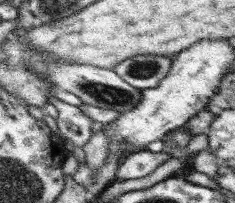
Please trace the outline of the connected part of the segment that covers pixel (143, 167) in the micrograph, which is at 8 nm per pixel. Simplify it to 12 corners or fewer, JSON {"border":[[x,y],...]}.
{"border":[[131,153],[121,161],[118,180],[140,179],[166,164],[166,153]]}

